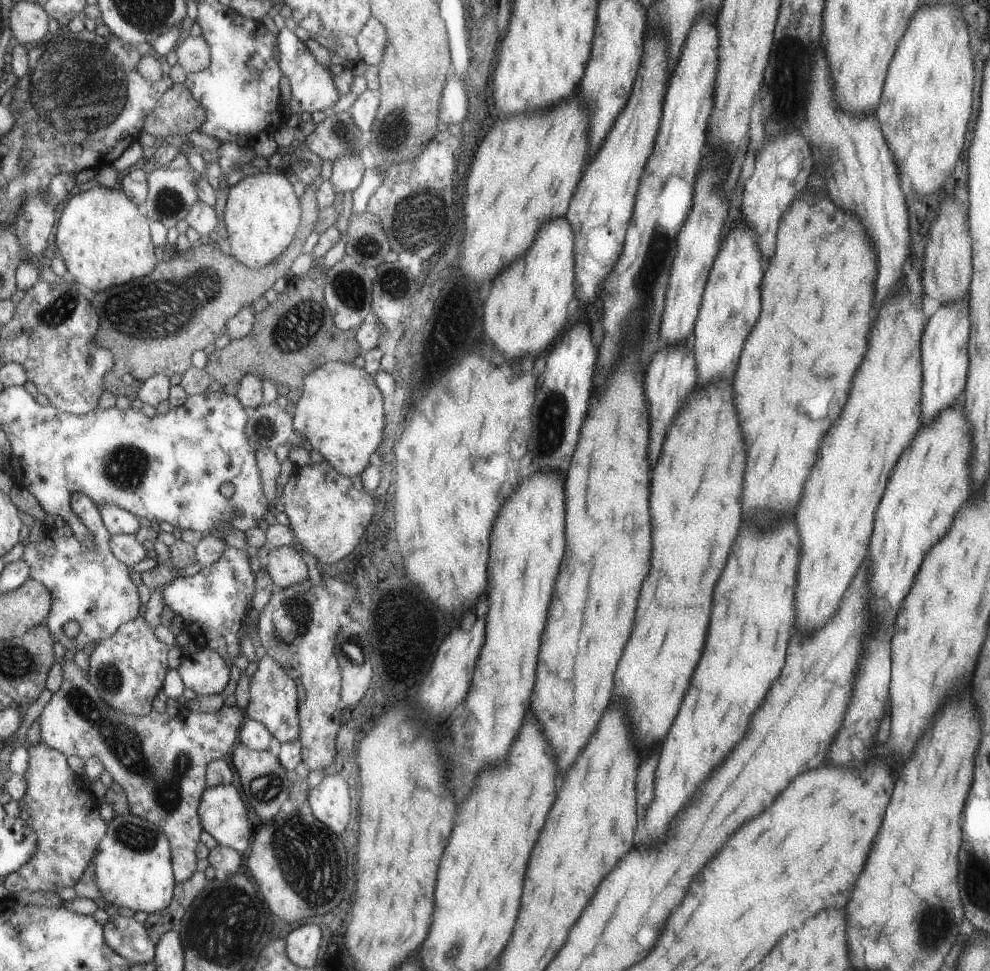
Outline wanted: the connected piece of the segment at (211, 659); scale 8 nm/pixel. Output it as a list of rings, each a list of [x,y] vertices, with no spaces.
[[[201,649],[185,655],[178,673],[184,687],[196,695],[218,695],[230,682],[230,668],[220,653],[213,649]]]

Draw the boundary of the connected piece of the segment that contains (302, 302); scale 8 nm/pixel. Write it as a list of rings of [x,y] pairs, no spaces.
[[[324,257],[315,258],[308,272],[300,278],[292,278],[288,287],[262,312],[255,314],[251,335],[234,339],[226,348],[216,349],[209,356],[205,370],[219,388],[239,384],[245,376],[254,374],[274,380],[275,386],[287,386],[290,395],[300,398],[306,376],[324,363],[339,361],[353,363],[364,350],[357,344],[357,328],[342,331],[337,328],[334,314],[325,300],[327,269]]]

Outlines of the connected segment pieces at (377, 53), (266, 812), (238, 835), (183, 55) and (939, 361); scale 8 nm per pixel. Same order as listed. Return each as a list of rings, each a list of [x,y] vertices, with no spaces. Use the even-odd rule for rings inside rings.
[[[376,18],[370,19],[357,37],[360,60],[367,65],[379,65],[387,46],[386,28]]]
[[[241,743],[232,752],[232,766],[234,766],[234,770],[238,772],[240,777],[242,794],[248,799],[252,808],[264,822],[274,818],[280,812],[286,798],[290,796],[290,782],[286,778],[284,767],[280,764],[279,758],[276,758],[274,754],[270,754],[270,751],[254,751]]]
[[[234,786],[207,787],[201,796],[198,814],[202,828],[219,845],[244,853],[250,848],[250,822]]]
[[[188,36],[180,48],[178,54],[178,64],[187,73],[196,73],[206,69],[211,62],[211,49],[203,36]]]
[[[964,296],[952,304],[940,304],[926,325],[922,336],[922,356],[924,357],[924,390],[922,391],[922,416],[926,424],[932,424],[940,416],[940,412],[960,402],[960,394],[965,392],[966,374],[968,370],[968,299]]]

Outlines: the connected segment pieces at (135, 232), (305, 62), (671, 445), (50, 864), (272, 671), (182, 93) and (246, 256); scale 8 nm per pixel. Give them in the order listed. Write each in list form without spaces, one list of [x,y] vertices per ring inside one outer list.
[[[98,186],[87,192],[74,194],[63,212],[62,220],[59,221],[57,245],[62,257],[66,260],[68,270],[75,276],[76,282],[89,287],[96,294],[128,283],[131,279],[150,275],[157,267],[148,218],[136,210],[136,204],[132,203],[122,189]]]
[[[284,27],[278,30],[278,51],[281,61],[281,70],[286,72],[286,77],[290,81],[292,88],[292,100],[290,100],[289,110],[292,115],[302,115],[303,112],[313,113],[315,111],[332,112],[334,102],[336,102],[336,86],[332,82],[332,74],[308,52],[304,42],[297,38],[296,34]]]
[[[721,381],[706,389],[695,389],[676,422],[670,426],[666,448],[662,448],[662,460],[658,460],[654,468],[654,500],[650,500],[650,512],[654,512],[654,572],[650,572],[650,580],[646,580],[646,588],[642,588],[634,640],[630,640],[626,656],[622,656],[618,692],[614,692],[614,702],[622,704],[622,712],[630,716],[630,724],[634,724],[634,732],[638,732],[638,748],[642,750],[664,740],[680,710],[692,674],[702,658],[712,612],[712,590],[726,566],[726,558],[742,522],[740,496],[746,452],[732,406],[733,386],[730,384],[733,382]]]
[[[43,740],[35,746],[32,744],[28,746],[31,750],[31,766],[26,772],[29,779],[29,792],[27,798],[22,801],[22,818],[27,818],[38,832],[39,850],[29,864],[18,872],[10,874],[10,877],[5,880],[5,886],[11,897],[25,891],[58,893],[66,888],[78,887],[109,832],[109,823],[100,814],[101,805],[93,794],[90,783],[72,770],[68,762],[69,757],[64,752],[51,748]]]
[[[272,656],[262,658],[258,671],[249,684],[249,704],[245,712],[252,721],[264,724],[273,738],[280,743],[291,742],[300,738],[301,726],[298,710],[297,684],[288,672],[273,660]]]
[[[173,84],[159,100],[152,114],[144,120],[142,132],[161,142],[168,135],[182,135],[200,129],[205,114],[185,84]]]
[[[256,174],[256,176],[245,176],[235,186],[228,190],[228,200],[225,210],[224,226],[228,230],[228,240],[232,255],[244,264],[248,269],[260,269],[266,267],[270,262],[276,261],[286,248],[293,243],[294,232],[300,227],[300,204],[298,196],[294,194],[294,186],[288,182],[284,174]]]

